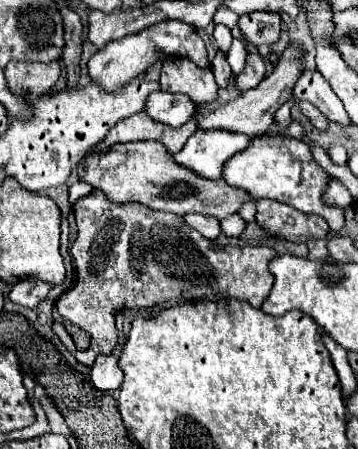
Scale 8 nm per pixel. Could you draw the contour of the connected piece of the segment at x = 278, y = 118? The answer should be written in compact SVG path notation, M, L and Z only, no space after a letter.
M293 100L287 101L275 114L274 120L282 126L287 126L291 121L290 109L293 106Z

